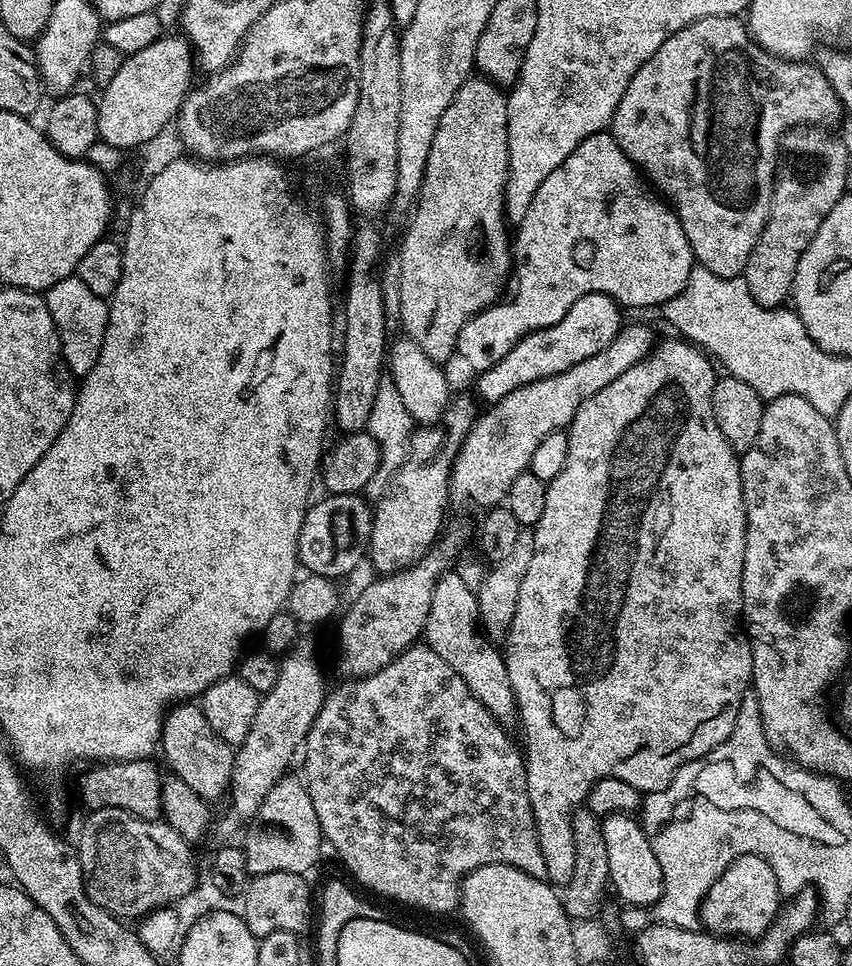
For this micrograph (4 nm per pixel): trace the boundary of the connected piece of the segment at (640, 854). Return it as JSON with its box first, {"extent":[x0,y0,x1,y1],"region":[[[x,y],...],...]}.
{"extent":[601,814,664,910],"region":[[[621,814],[603,817],[601,828],[606,842],[611,891],[616,891],[625,905],[639,910],[651,909],[664,893],[663,876],[643,823],[635,815]]]}

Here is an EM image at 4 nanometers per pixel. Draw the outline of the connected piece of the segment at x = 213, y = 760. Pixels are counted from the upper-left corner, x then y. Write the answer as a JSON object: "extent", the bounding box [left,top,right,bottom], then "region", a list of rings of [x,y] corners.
{"extent":[160,702,233,801],"region":[[[181,702],[168,710],[164,729],[160,735],[164,760],[169,764],[171,775],[182,778],[194,794],[204,800],[223,801],[232,787],[233,745],[227,744],[207,724],[201,705],[196,702]]]}

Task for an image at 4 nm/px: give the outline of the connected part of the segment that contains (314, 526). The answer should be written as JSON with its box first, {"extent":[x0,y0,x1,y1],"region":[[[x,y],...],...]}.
{"extent":[298,494,374,578],"region":[[[328,494],[325,500],[320,500],[309,507],[302,522],[302,530],[298,536],[298,561],[299,567],[305,573],[337,578],[336,576],[348,576],[360,564],[360,559],[365,559],[370,542],[370,530],[372,529],[372,517],[374,508],[363,495],[360,494]]]}

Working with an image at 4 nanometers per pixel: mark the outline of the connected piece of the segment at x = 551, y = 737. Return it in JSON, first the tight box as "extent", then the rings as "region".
{"extent":[502,338,752,886],"region":[[[683,338],[675,339],[664,340],[661,344],[659,341],[653,347],[652,353],[642,362],[638,362],[638,366],[630,366],[630,370],[626,370],[626,374],[614,378],[614,382],[610,382],[610,386],[598,390],[598,394],[594,394],[594,398],[586,398],[586,402],[582,402],[582,406],[578,406],[578,414],[574,414],[571,424],[566,429],[568,433],[566,466],[562,466],[562,474],[558,474],[558,478],[547,481],[546,507],[542,510],[542,518],[538,518],[538,522],[534,525],[534,554],[530,566],[526,570],[526,578],[522,578],[522,587],[520,587],[518,593],[518,610],[514,610],[514,622],[510,622],[508,635],[502,641],[506,670],[510,674],[510,686],[514,690],[514,698],[516,699],[518,725],[520,724],[520,732],[524,735],[522,751],[524,754],[524,773],[528,783],[526,791],[530,798],[530,806],[534,810],[536,837],[538,838],[538,846],[542,850],[542,859],[546,862],[548,880],[556,886],[565,886],[573,877],[574,835],[571,829],[572,814],[575,809],[581,807],[587,801],[588,791],[599,780],[607,776],[613,776],[622,782],[634,784],[642,794],[662,790],[676,777],[676,771],[679,768],[702,758],[706,754],[710,754],[718,746],[727,742],[734,730],[734,722],[738,718],[742,698],[749,691],[752,682],[752,647],[749,646],[745,633],[742,631],[741,620],[744,610],[742,606],[742,566],[746,562],[746,510],[744,509],[744,491],[742,490],[742,478],[740,477],[740,461],[738,454],[730,446],[730,442],[722,434],[722,430],[714,418],[712,395],[718,379],[717,365],[713,363],[703,348],[698,348],[695,344],[690,344]]]}

